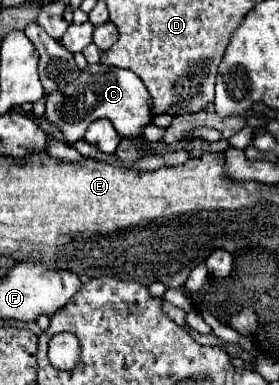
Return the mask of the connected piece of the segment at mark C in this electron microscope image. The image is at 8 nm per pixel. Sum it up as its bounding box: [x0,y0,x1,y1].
[44,64,152,146]

